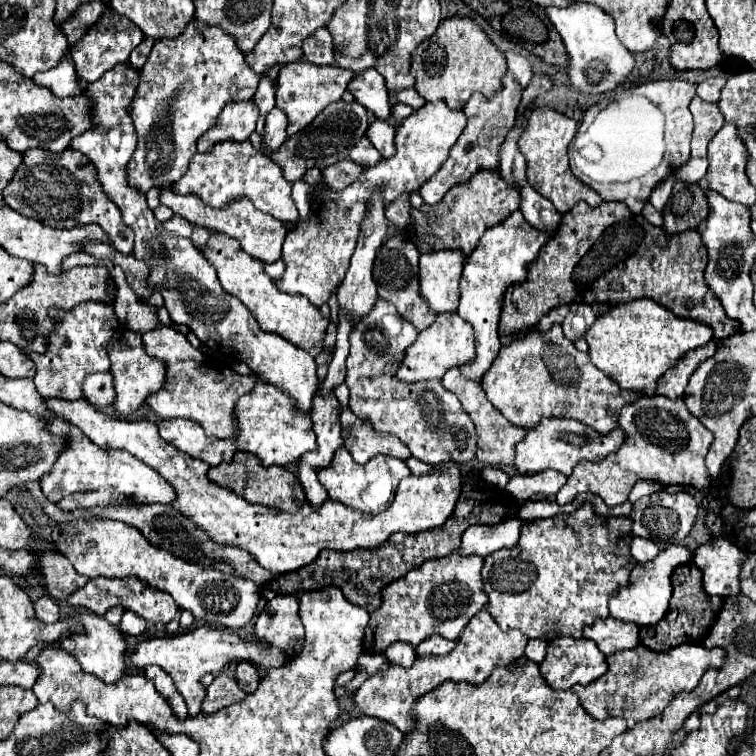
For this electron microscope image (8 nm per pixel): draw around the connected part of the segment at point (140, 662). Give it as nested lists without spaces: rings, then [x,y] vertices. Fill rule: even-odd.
[[[200,626],[200,628],[188,630],[188,632],[178,634],[178,636],[144,640],[138,644],[138,650],[132,654],[130,660],[136,668],[146,668],[148,664],[156,664],[156,666],[164,668],[170,674],[170,678],[176,682],[178,692],[184,696],[186,706],[188,706],[188,714],[196,716],[200,712],[202,700],[206,696],[206,688],[200,684],[200,678],[204,674],[218,674],[222,670],[222,666],[226,666],[232,660],[234,662],[246,660],[246,662],[252,662],[264,670],[280,668],[288,662],[288,656],[284,652],[278,652],[278,648],[274,648],[274,646],[260,644],[260,642],[246,642],[238,634],[234,634],[232,630]]]

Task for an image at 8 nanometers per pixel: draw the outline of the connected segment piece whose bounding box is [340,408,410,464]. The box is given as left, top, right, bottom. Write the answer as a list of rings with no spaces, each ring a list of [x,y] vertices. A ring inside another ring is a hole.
[[[342,408],[340,424],[342,424],[344,448],[352,454],[352,458],[358,464],[366,464],[376,454],[396,456],[400,460],[410,458],[410,450],[406,448],[406,444],[398,440],[398,436],[378,434],[366,418],[354,416],[350,408]]]

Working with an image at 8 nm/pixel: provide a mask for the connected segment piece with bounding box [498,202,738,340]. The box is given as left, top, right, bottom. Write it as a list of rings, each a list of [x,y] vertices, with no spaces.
[[[578,202],[570,212],[562,216],[562,222],[554,238],[540,250],[538,262],[530,264],[528,280],[522,286],[520,284],[512,286],[506,292],[498,332],[500,336],[512,336],[518,334],[520,330],[524,332],[526,328],[538,324],[538,320],[544,314],[548,314],[552,308],[558,308],[562,304],[572,304],[572,302],[620,304],[636,298],[650,298],[680,318],[688,318],[712,326],[716,340],[734,336],[738,334],[738,324],[736,320],[730,320],[726,316],[720,300],[714,296],[714,292],[710,292],[710,286],[704,280],[704,268],[706,268],[706,248],[696,230],[682,234],[666,234],[662,228],[656,228],[650,222],[646,222],[644,216],[632,214],[628,206],[622,202],[602,202],[598,208],[592,208],[586,202]]]

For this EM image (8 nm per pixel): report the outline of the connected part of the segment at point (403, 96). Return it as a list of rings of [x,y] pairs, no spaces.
[[[406,88],[406,90],[402,90],[402,92],[396,92],[395,96],[399,102],[412,106],[414,110],[418,110],[422,104],[426,104],[426,100],[420,98],[414,88]]]

